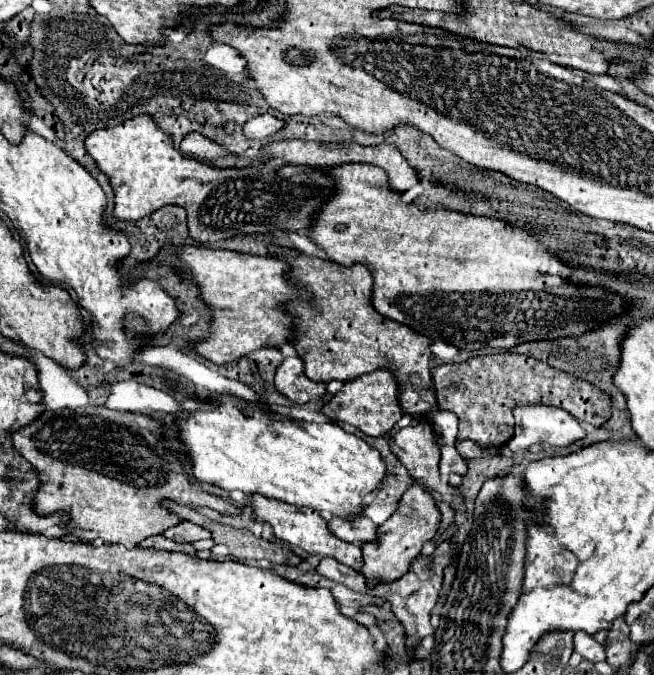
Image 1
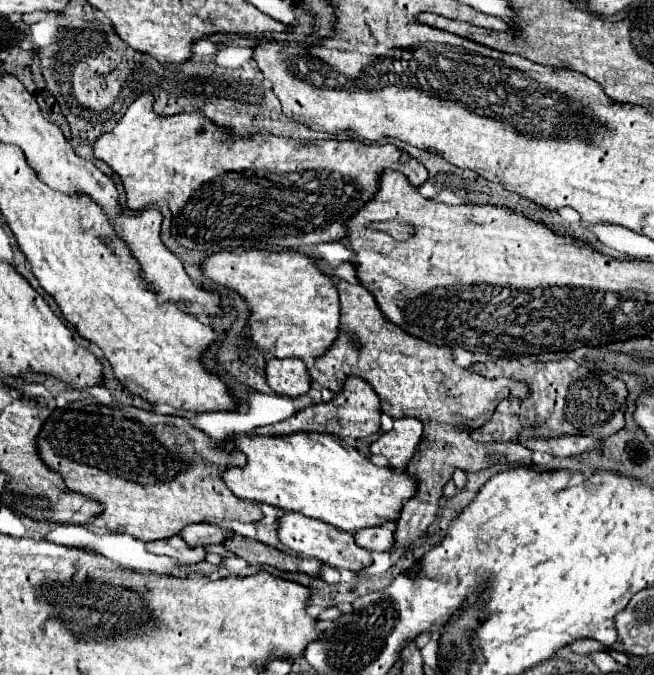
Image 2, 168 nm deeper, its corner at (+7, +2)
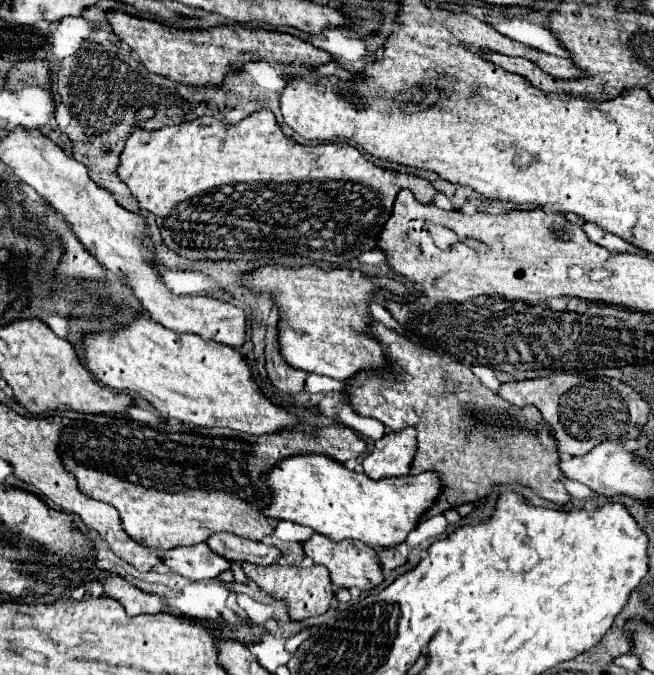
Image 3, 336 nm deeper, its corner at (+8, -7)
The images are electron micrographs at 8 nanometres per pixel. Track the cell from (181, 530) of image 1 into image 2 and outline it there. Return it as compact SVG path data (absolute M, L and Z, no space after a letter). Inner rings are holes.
M197 523L197 525L189 525L181 531L181 537L191 545L211 545L211 543L223 543L229 537L233 537L235 533L227 527L221 525L211 525L211 523Z

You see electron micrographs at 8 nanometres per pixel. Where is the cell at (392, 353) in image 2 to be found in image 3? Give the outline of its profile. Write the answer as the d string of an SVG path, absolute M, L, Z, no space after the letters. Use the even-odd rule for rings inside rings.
M372 320L372 322L370 322L370 332L372 332L372 336L378 340L378 344L382 346L388 368L382 368L382 372L362 370L362 372L358 372L356 376L352 376L352 378L346 382L346 402L354 408L356 414L376 418L376 420L380 420L382 424L386 424L386 426L390 426L390 428L414 426L414 428L418 430L418 450L416 450L414 462L412 462L412 466L410 466L410 474L422 474L422 472L426 472L426 470L434 470L434 472L438 472L438 476L440 476L440 480L442 480L442 492L440 492L440 496L436 498L434 506L432 506L428 512L422 514L422 518L420 518L418 522L426 520L426 518L432 516L432 514L442 514L446 508L456 508L458 504L464 504L464 502L476 502L476 500L484 498L484 496L490 492L490 488L492 488L494 484L498 484L498 482L500 482L500 484L524 484L524 486L530 486L532 490L536 490L538 496L542 496L542 498L546 498L546 500L552 500L552 502L556 502L556 504L564 504L564 502L568 502L570 496L568 496L566 488L560 484L560 476L562 476L562 472L560 472L560 468L558 468L558 452L556 452L556 444L554 444L554 440L552 440L552 434L548 432L548 424L542 420L540 410L538 410L536 406L516 408L516 406L512 406L510 402L506 402L504 398L500 398L498 394L494 394L492 390L490 390L490 400L488 400L488 404L486 404L484 398L482 398L482 390L484 390L484 388L482 388L482 384L476 380L476 376L470 372L468 366L464 366L464 364L454 364L454 378L448 378L448 376L446 376L446 370L448 370L448 366L452 364L452 360L450 360L446 354L438 354L438 352L434 352L434 350L428 350L428 348L424 348L422 344L412 342L406 334L398 334L398 332L394 332L394 330L388 330L388 328L386 328L382 322L378 322L378 320ZM462 382L466 382L466 384L462 386ZM474 386L478 386L480 390L476 392ZM396 412L398 412L398 414L396 414Z

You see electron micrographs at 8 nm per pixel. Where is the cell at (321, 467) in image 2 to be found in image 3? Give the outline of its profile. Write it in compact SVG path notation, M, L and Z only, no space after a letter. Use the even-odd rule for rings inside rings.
M304 454L304 456L284 458L274 468L264 472L260 480L272 492L268 506L262 508L264 516L308 526L314 532L324 534L332 540L362 540L370 548L390 548L404 542L406 534L416 528L420 514L426 512L434 504L436 496L440 494L440 478L434 472L422 472L418 476L408 474L398 478L372 480L366 474L348 470L344 464L336 462L326 454Z

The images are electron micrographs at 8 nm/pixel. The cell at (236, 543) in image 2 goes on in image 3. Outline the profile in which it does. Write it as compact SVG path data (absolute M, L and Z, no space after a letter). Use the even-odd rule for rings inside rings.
M242 564L244 574L254 580L262 590L272 594L274 598L282 598L288 604L288 614L292 620L304 620L310 616L324 614L330 606L330 600L334 596L332 582L328 576L328 568L324 566L310 566L310 568L300 568L300 566L280 566L280 564L270 564L270 566L256 566L256 564Z

